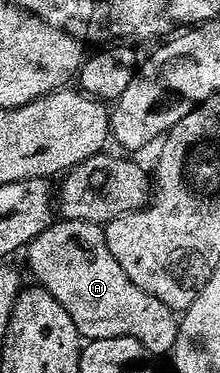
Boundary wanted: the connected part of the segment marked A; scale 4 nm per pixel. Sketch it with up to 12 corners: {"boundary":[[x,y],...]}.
{"boundary":[[100,224],[27,242],[34,282],[84,340],[174,352],[176,312],[129,281]]}

